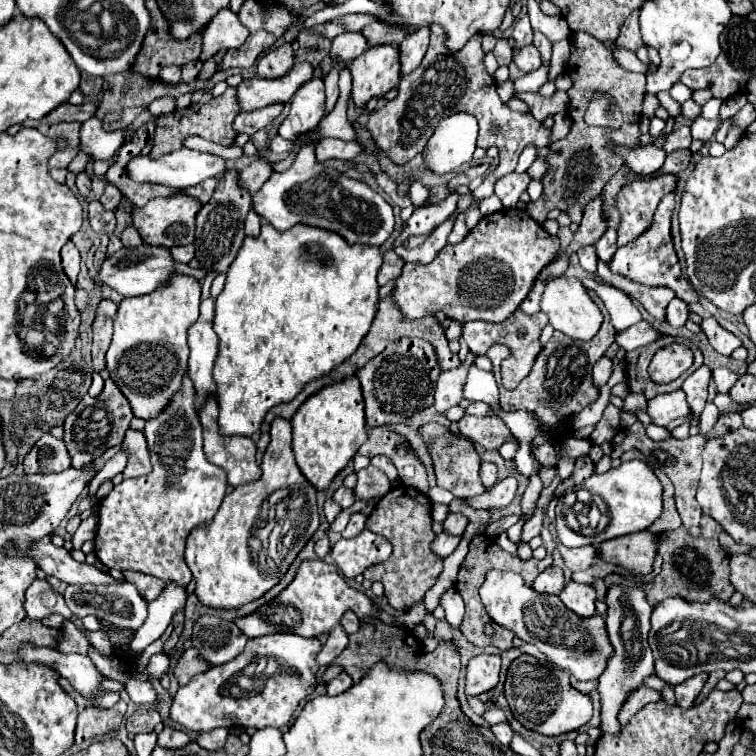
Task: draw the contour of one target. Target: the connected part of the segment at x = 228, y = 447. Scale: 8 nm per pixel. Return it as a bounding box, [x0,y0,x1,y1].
[200,398,260,486]

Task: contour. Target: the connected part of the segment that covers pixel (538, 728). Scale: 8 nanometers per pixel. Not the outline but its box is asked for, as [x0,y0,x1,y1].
[504,654,592,736]

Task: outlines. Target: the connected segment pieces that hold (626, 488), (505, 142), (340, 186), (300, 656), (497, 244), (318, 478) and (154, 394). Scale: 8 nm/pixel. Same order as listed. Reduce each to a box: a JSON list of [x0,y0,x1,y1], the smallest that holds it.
[[555,460,662,548],[366,26,548,211],[252,146,394,246],[170,634,320,732],[394,208,560,324],[290,376,366,490],[106,274,200,420]]

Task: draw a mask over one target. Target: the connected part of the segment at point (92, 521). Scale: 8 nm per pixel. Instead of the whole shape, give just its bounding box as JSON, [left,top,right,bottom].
[72,512,98,550]

